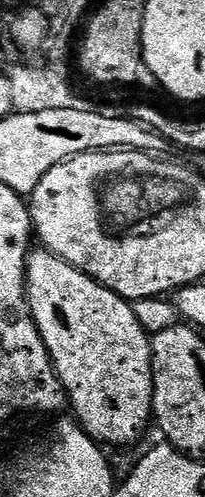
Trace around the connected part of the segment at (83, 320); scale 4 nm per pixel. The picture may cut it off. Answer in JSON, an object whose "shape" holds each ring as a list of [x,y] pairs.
{"shape":[[[47,250],[33,251],[28,258],[28,278],[26,287],[28,290],[28,308],[32,312],[34,322],[40,331],[42,342],[52,359],[52,368],[60,379],[60,385],[64,388],[64,395],[70,408],[73,408],[74,419],[83,428],[87,436],[99,442],[101,445],[108,444],[132,444],[144,431],[148,424],[153,423],[152,415],[152,341],[147,332],[138,326],[138,318],[134,318],[134,310],[129,301],[123,300],[118,294],[114,294],[109,288],[104,288],[96,280],[92,280],[85,272],[79,272],[74,266],[67,264],[62,258],[58,258],[53,252]]]}

